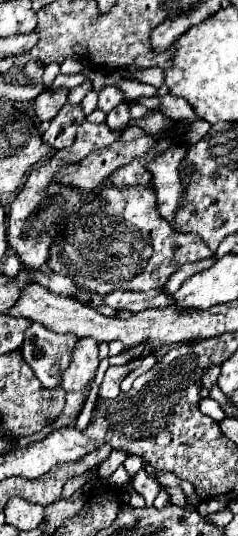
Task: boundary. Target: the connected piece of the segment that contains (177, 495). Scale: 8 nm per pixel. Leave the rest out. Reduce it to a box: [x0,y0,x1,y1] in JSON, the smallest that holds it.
[162,486,198,512]

